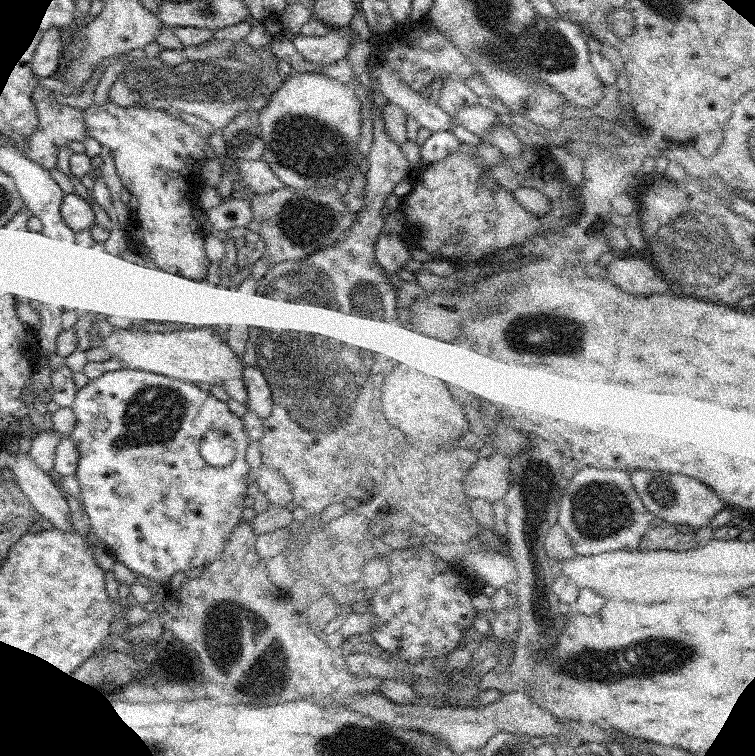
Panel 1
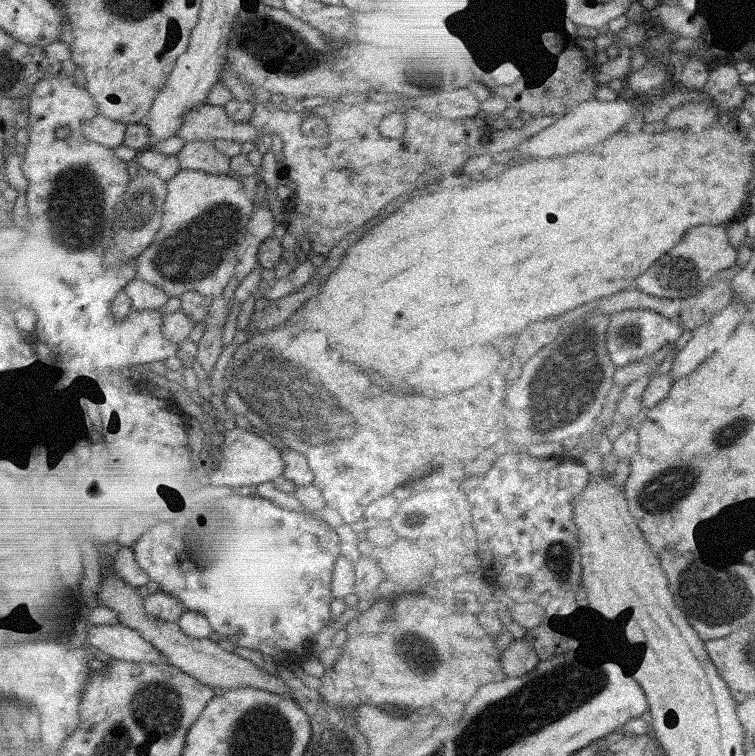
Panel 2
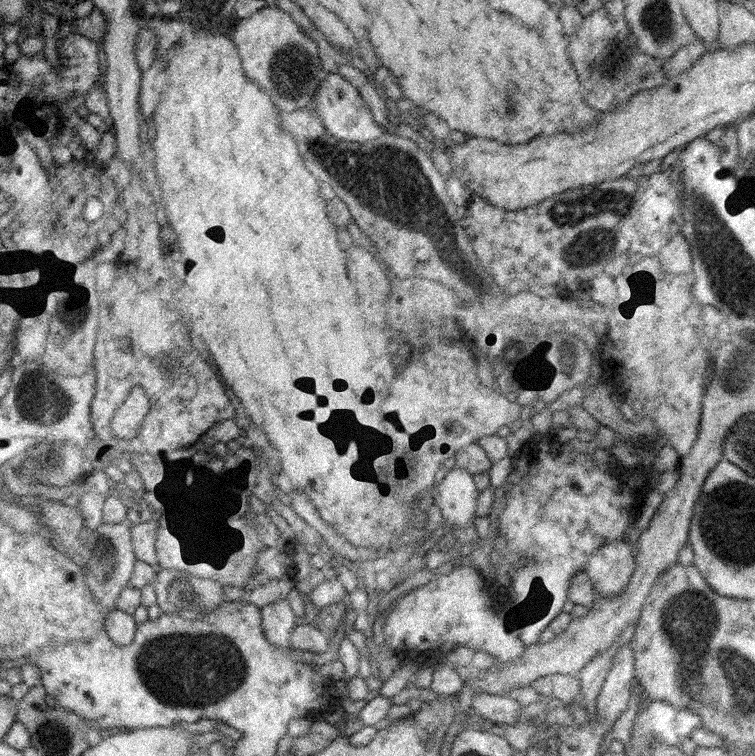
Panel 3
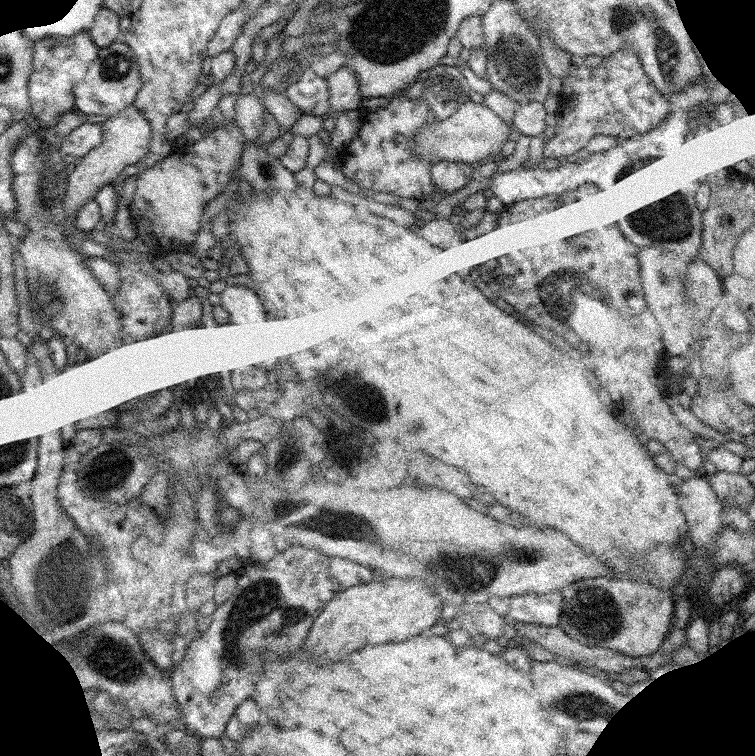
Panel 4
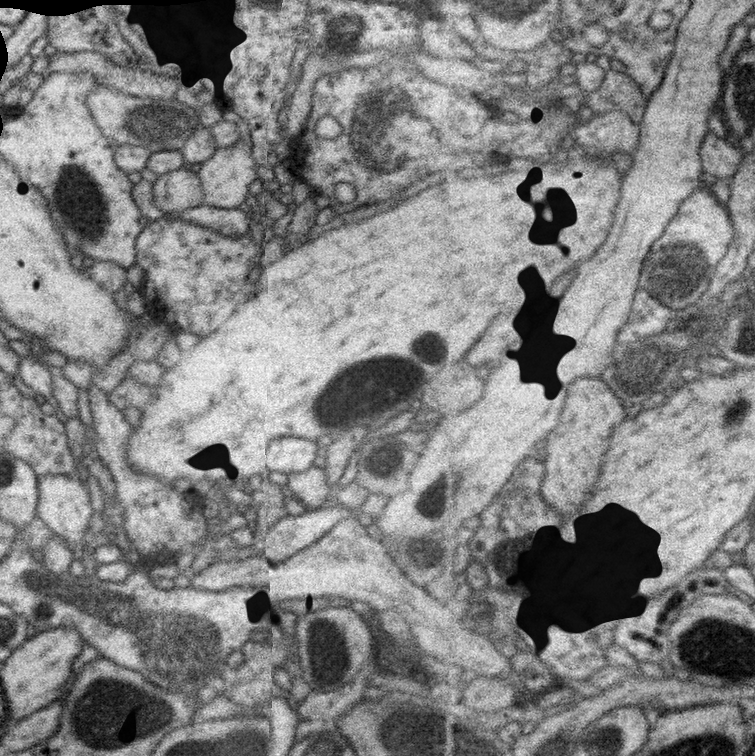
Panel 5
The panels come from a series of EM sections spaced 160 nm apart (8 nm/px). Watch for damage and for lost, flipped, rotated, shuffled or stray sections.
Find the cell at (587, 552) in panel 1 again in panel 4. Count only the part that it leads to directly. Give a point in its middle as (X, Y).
(545, 611)

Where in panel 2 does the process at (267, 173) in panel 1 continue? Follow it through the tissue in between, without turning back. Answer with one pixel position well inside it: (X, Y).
(144, 297)

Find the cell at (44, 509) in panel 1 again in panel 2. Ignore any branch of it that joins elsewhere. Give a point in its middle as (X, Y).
(121, 643)

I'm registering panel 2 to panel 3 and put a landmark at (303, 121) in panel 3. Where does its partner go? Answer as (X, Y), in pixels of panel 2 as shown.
(631, 291)

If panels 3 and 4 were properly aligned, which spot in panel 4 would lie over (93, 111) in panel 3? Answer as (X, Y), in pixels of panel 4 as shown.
(754, 488)

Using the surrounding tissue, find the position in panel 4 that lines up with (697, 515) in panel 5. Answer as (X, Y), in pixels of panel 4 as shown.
(379, 736)

